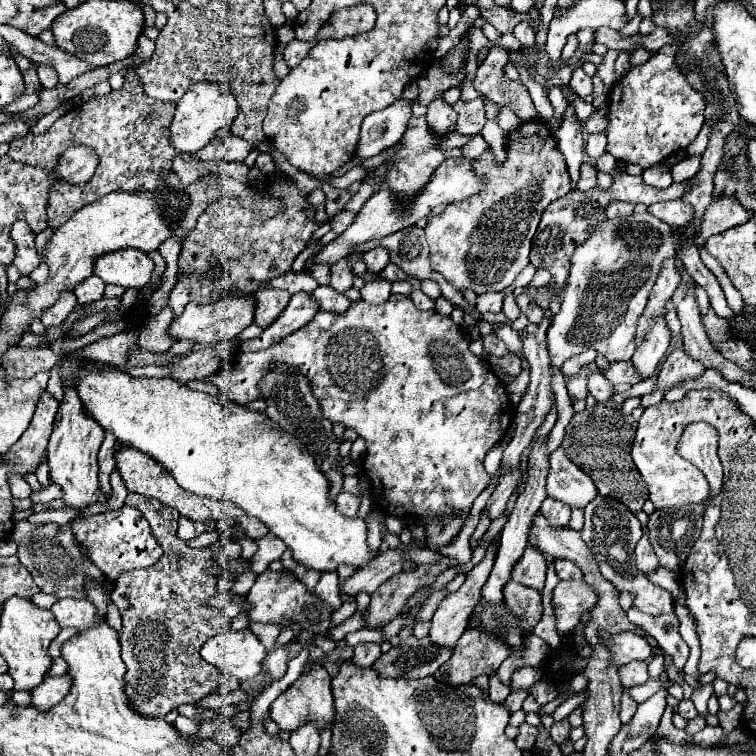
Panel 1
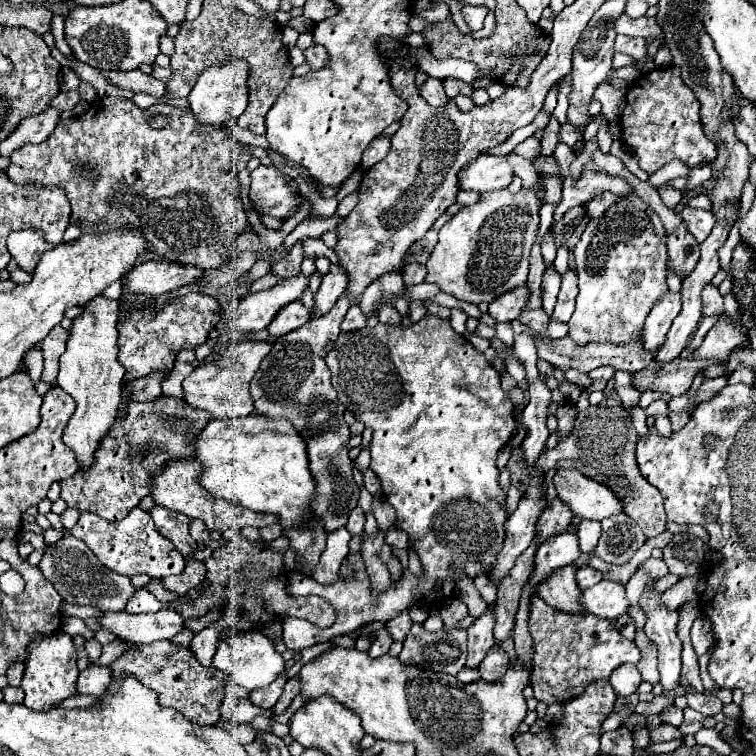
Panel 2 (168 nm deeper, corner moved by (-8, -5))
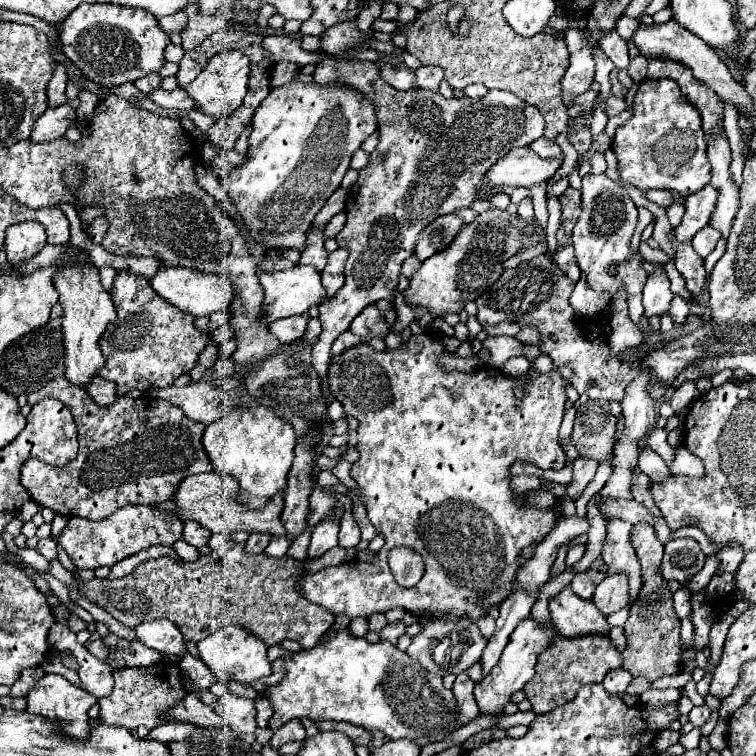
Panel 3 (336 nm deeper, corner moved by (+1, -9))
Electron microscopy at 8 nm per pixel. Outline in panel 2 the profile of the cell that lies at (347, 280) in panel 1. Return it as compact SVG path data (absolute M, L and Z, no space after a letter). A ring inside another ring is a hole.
M337 300L337 304L319 318L313 318L293 334L285 334L275 340L273 350L263 358L255 380L251 380L251 398L255 410L269 418L287 418L307 444L309 468L315 478L315 496L311 496L313 512L323 520L325 532L333 532L347 524L351 508L357 506L359 486L351 474L351 458L347 442L351 438L349 426L343 420L343 404L331 386L331 372L325 364L327 352L335 346L339 326L347 314L351 302Z

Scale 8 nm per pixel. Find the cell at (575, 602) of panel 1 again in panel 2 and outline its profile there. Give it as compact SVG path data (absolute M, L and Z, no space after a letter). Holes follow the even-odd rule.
M601 580L593 588L583 590L583 606L589 614L595 614L599 618L615 620L621 614L627 612L627 596L625 596L625 584Z

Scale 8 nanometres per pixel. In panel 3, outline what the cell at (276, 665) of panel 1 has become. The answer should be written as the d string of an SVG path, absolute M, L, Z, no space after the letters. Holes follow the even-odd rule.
M224 692L218 698L218 706L214 710L236 732L250 734L256 730L256 708L254 700L250 698L240 698L230 692Z

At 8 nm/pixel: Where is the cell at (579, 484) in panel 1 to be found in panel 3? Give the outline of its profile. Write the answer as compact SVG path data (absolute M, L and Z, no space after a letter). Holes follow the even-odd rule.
M600 492L594 496L596 496L596 506L598 506L600 514L610 520L618 518L618 520L626 520L630 524L638 524L638 522L654 524L652 514L636 500L610 500L610 498L604 498Z

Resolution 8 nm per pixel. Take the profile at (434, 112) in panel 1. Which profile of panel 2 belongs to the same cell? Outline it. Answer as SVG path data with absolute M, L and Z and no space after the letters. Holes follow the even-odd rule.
M427 78L421 86L419 86L419 92L421 92L421 98L431 104L433 108L439 108L439 106L445 106L449 102L449 98L445 96L445 90L443 90L443 82L437 80L437 78Z

